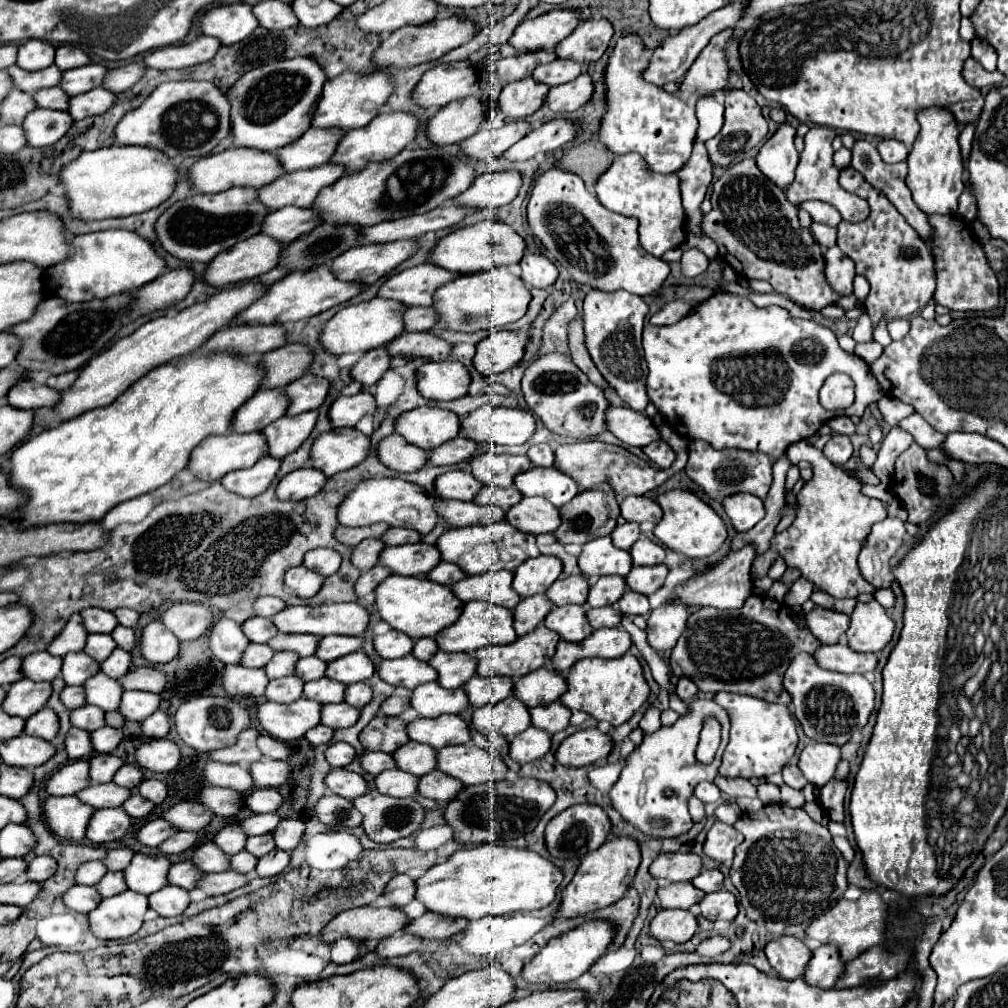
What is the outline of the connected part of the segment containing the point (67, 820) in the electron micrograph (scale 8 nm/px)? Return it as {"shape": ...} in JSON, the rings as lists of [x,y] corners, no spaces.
{"shape":[[[75,795],[71,797],[47,797],[43,803],[45,821],[49,829],[69,841],[79,841],[85,837],[85,827],[89,823],[89,815],[93,815],[93,807],[85,807],[79,803]]]}

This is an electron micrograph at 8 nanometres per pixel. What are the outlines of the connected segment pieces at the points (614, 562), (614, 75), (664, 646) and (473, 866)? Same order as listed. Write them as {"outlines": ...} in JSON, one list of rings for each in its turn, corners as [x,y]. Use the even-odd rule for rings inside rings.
{"outlines":[[[[609,537],[593,539],[583,545],[583,551],[577,559],[577,565],[583,575],[621,575],[633,567],[631,555],[623,549],[617,549]]],[[[625,35],[617,39],[613,53],[605,67],[605,115],[597,137],[615,155],[639,153],[651,171],[675,173],[687,163],[691,147],[695,143],[697,117],[695,105],[679,99],[673,93],[643,79],[643,71],[649,65],[645,45],[639,35]]],[[[665,603],[653,609],[647,617],[647,643],[657,651],[669,651],[685,631],[685,619],[689,617],[687,607],[681,603]]],[[[477,845],[459,849],[449,861],[433,865],[423,877],[419,877],[415,881],[415,899],[421,901],[427,911],[471,921],[487,915],[543,909],[555,899],[561,879],[561,871],[535,851],[503,845]]]]}

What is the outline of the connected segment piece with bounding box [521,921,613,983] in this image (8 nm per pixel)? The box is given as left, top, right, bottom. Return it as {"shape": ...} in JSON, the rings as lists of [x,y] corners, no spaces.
{"shape":[[[585,921],[577,929],[565,933],[563,937],[551,939],[529,963],[525,963],[521,977],[527,983],[569,983],[583,975],[609,947],[609,939],[613,937],[613,927],[605,921]]]}

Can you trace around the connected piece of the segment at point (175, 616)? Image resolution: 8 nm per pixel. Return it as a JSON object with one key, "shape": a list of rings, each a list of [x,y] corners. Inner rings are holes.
{"shape":[[[175,603],[161,615],[161,623],[179,641],[195,641],[211,627],[213,615],[199,603]]]}

